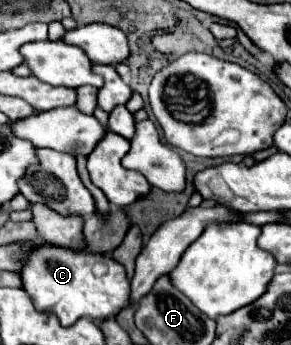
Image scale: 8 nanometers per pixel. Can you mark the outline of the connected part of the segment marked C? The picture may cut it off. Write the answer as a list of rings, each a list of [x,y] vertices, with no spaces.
[[[48,244],[28,254],[20,274],[24,290],[34,298],[34,304],[40,310],[56,314],[62,326],[72,326],[80,318],[90,318],[94,322],[116,318],[118,312],[130,306],[130,280],[126,278],[124,266],[108,254],[74,252]]]

